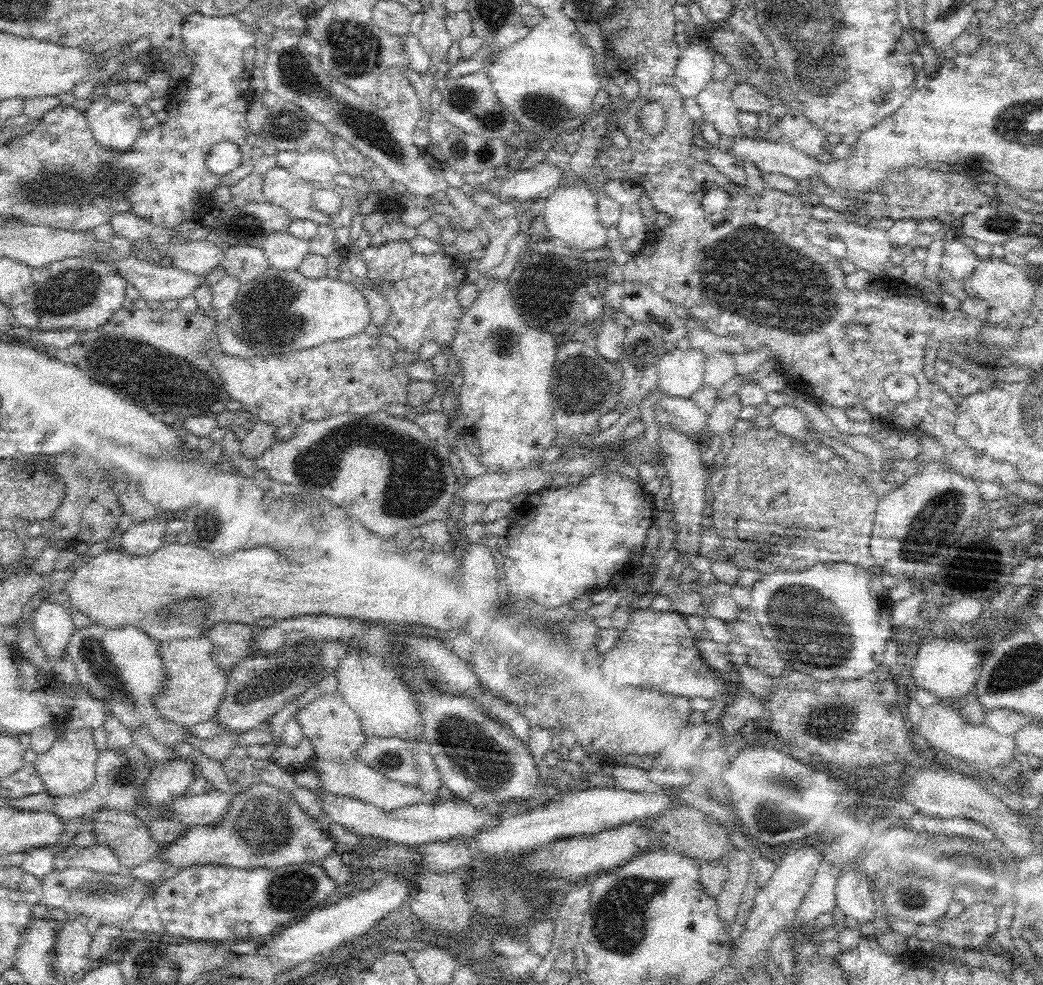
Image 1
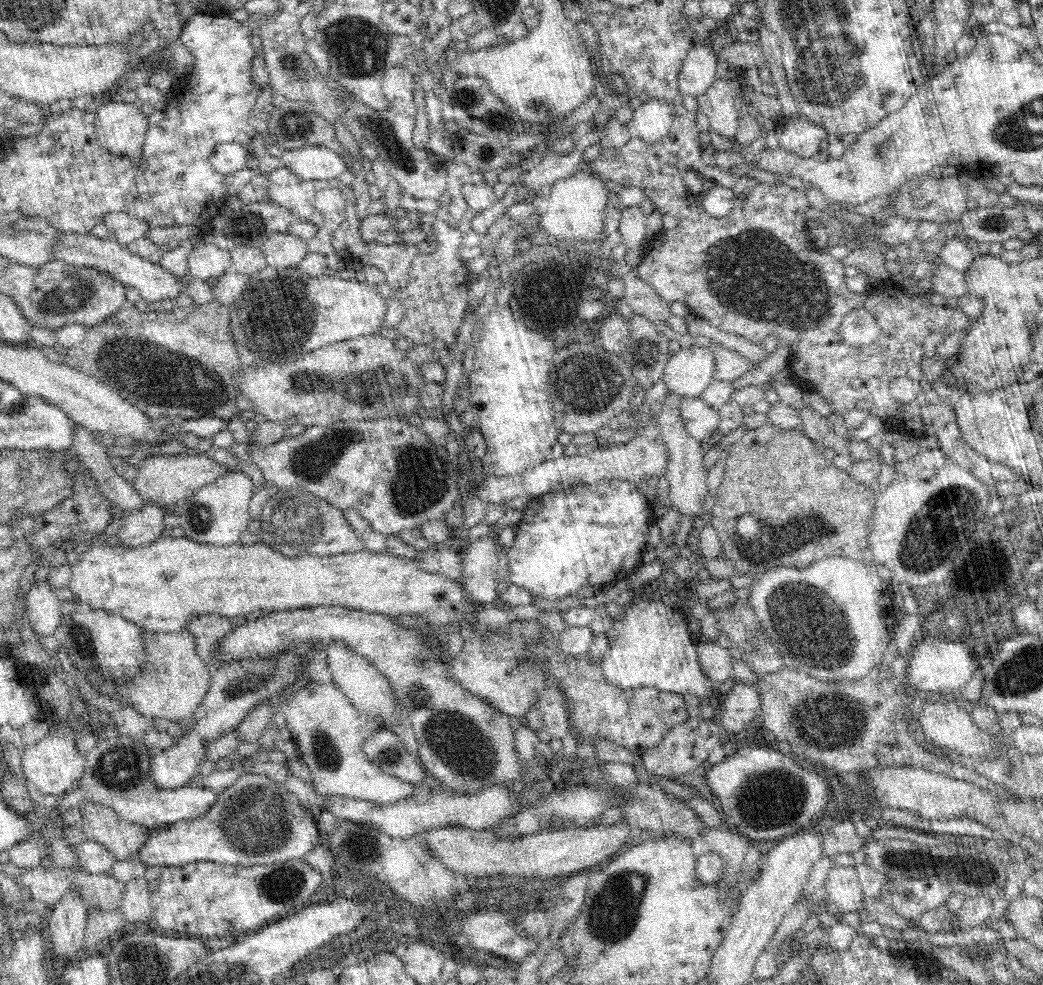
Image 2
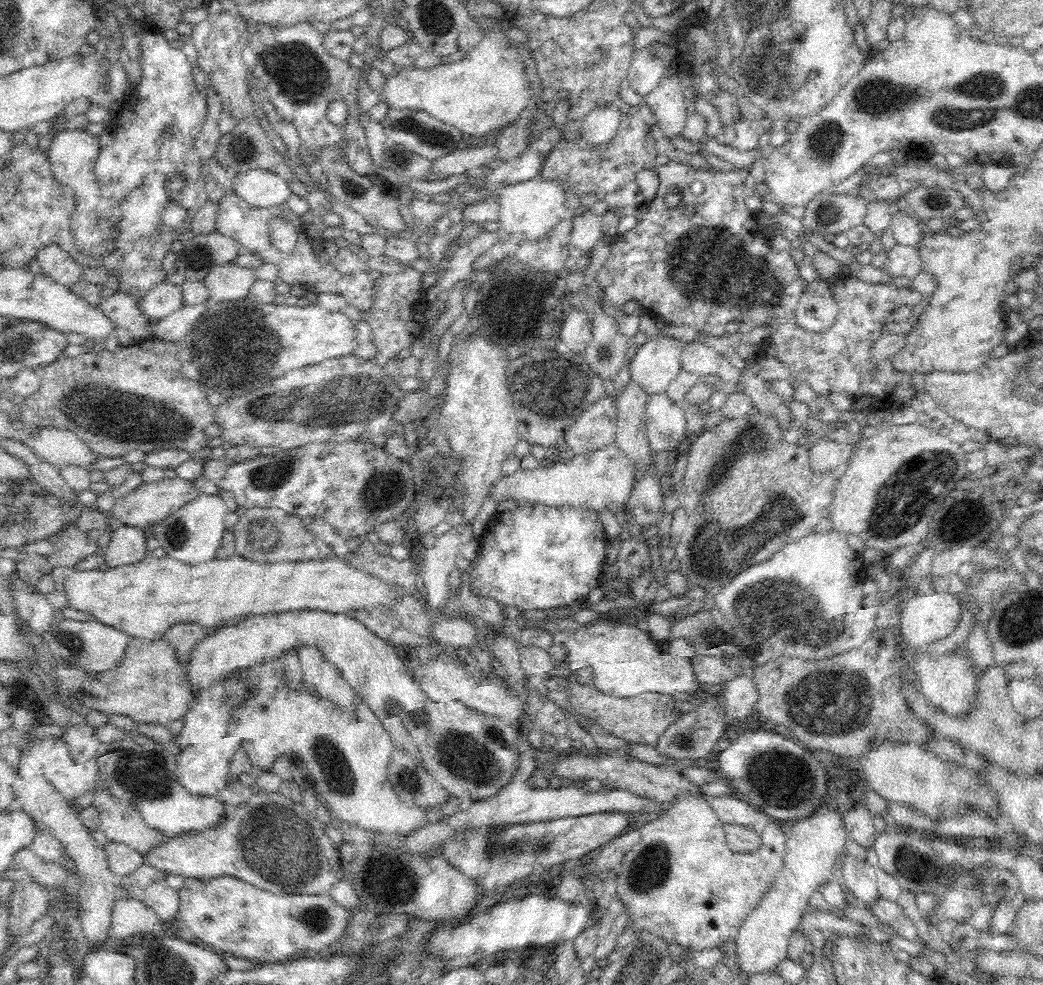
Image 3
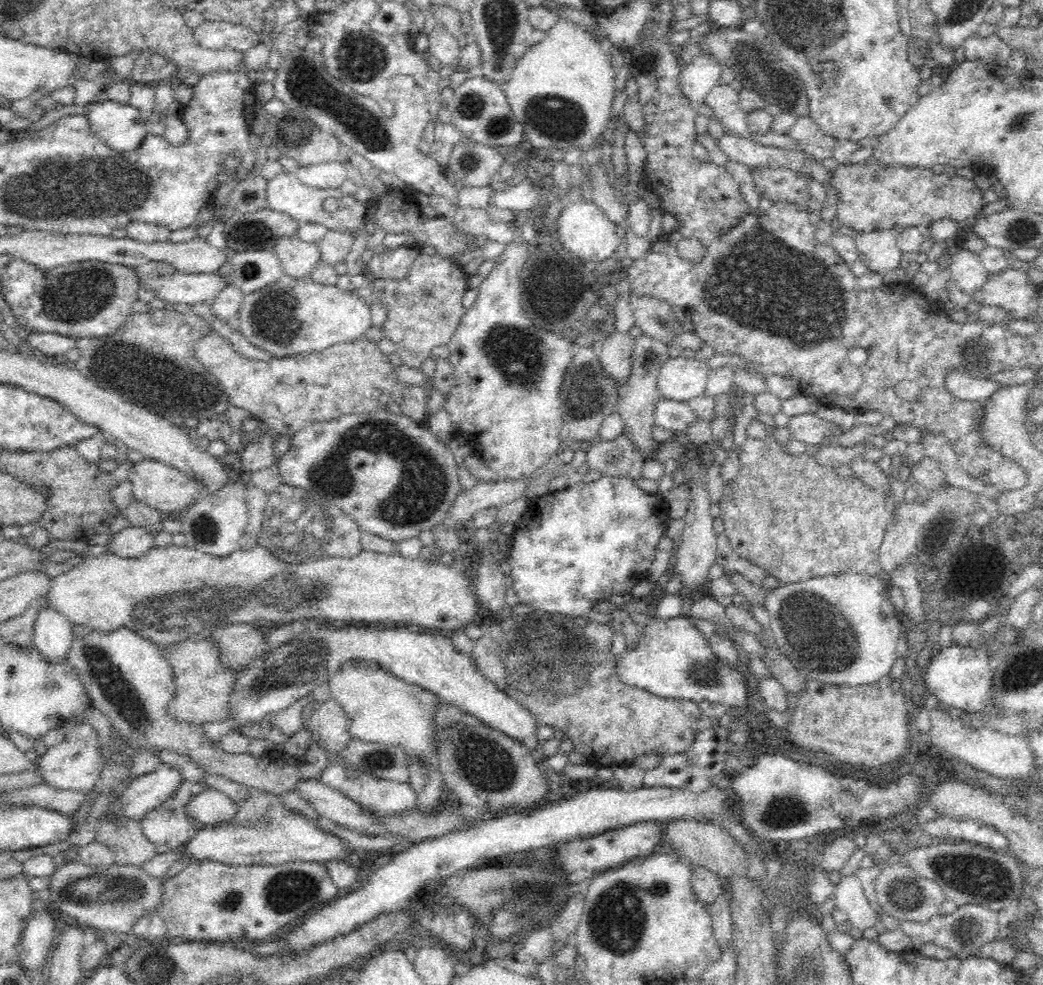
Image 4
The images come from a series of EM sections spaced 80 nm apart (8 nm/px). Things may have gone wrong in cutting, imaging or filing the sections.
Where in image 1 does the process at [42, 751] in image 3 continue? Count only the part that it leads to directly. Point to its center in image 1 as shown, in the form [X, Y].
[69, 767]

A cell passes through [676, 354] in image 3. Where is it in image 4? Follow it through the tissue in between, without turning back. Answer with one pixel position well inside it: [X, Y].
[681, 379]

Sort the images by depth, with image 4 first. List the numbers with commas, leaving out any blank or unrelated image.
4, 1, 2, 3

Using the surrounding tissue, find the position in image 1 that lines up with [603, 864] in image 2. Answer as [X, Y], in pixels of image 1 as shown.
[608, 867]

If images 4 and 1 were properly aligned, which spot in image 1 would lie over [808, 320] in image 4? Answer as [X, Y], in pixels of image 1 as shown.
[803, 317]

